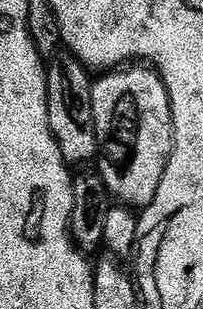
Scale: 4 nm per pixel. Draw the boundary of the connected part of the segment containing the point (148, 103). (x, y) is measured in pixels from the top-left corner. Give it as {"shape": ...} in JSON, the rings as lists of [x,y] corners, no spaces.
{"shape":[[[145,64],[114,68],[94,81],[91,108],[99,147],[95,170],[109,189],[110,199],[130,208],[149,206],[173,151],[173,109],[163,80]]]}

